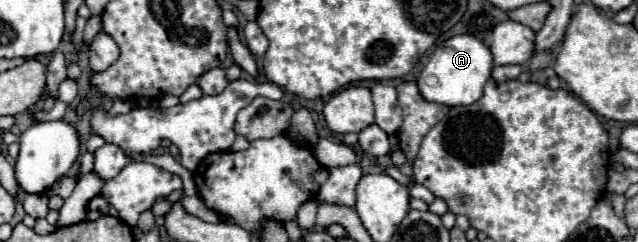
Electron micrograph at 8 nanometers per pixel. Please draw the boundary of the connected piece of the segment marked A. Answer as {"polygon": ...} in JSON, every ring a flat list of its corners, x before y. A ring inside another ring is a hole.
{"polygon":[[454,35,434,49,428,65,420,73,418,87,426,101,442,103,448,107,472,105,482,99,482,91,492,75,492,67,492,51,480,39,474,35]]}

